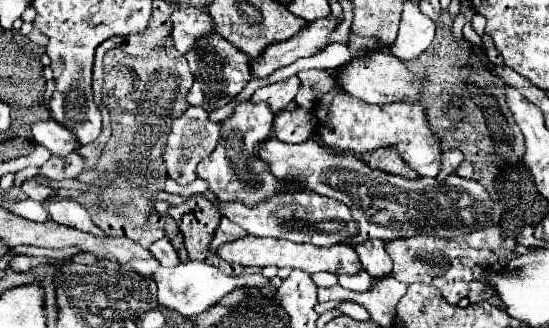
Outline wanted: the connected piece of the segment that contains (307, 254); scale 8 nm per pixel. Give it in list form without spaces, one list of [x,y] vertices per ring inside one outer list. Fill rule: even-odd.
[[[244,235],[236,241],[224,243],[218,247],[218,257],[222,257],[228,263],[238,263],[238,265],[258,265],[258,267],[290,267],[290,269],[302,269],[308,273],[318,273],[318,271],[332,271],[336,275],[342,273],[358,273],[362,269],[362,265],[358,263],[358,255],[356,251],[346,245],[340,243],[338,247],[314,247],[308,243],[292,243],[286,239],[270,239],[270,237],[254,237],[254,235]]]

